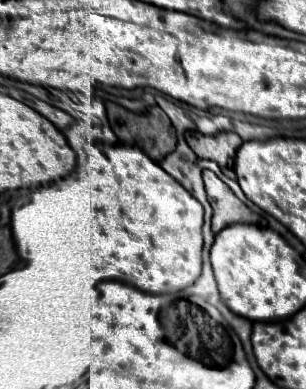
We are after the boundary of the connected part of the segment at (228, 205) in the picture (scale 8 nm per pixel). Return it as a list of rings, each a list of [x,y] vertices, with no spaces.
[[[203,172],[203,182],[205,182],[209,204],[213,208],[213,232],[215,234],[229,224],[253,222],[251,210],[213,172]]]

